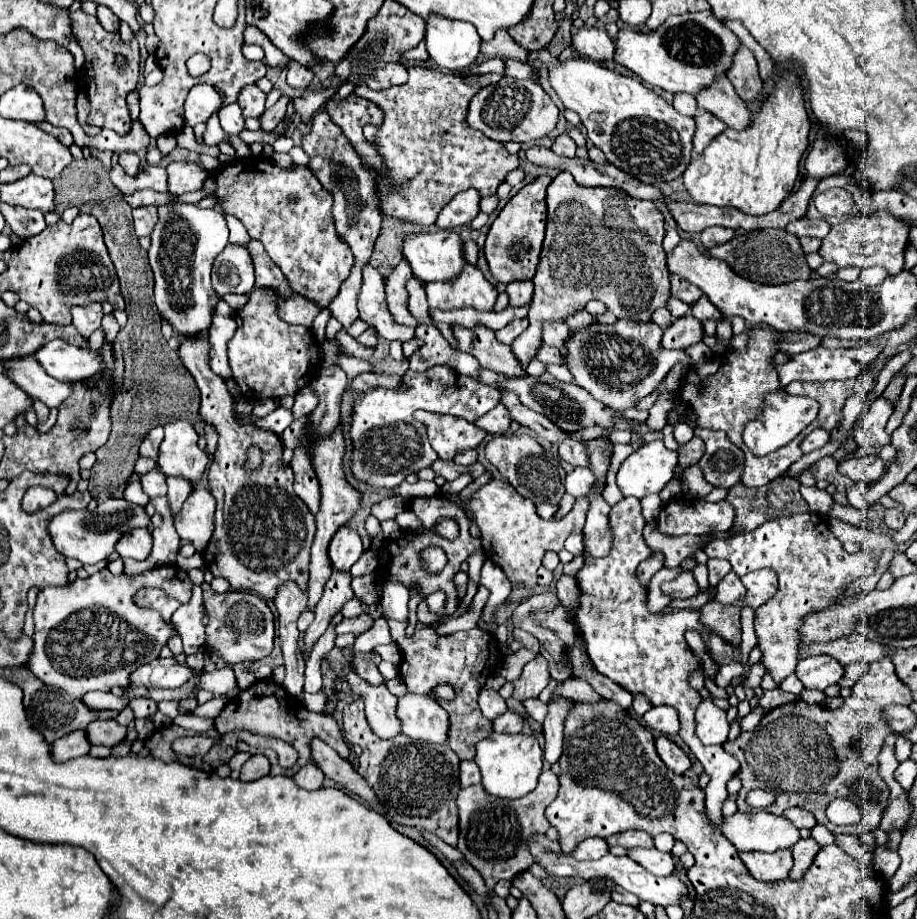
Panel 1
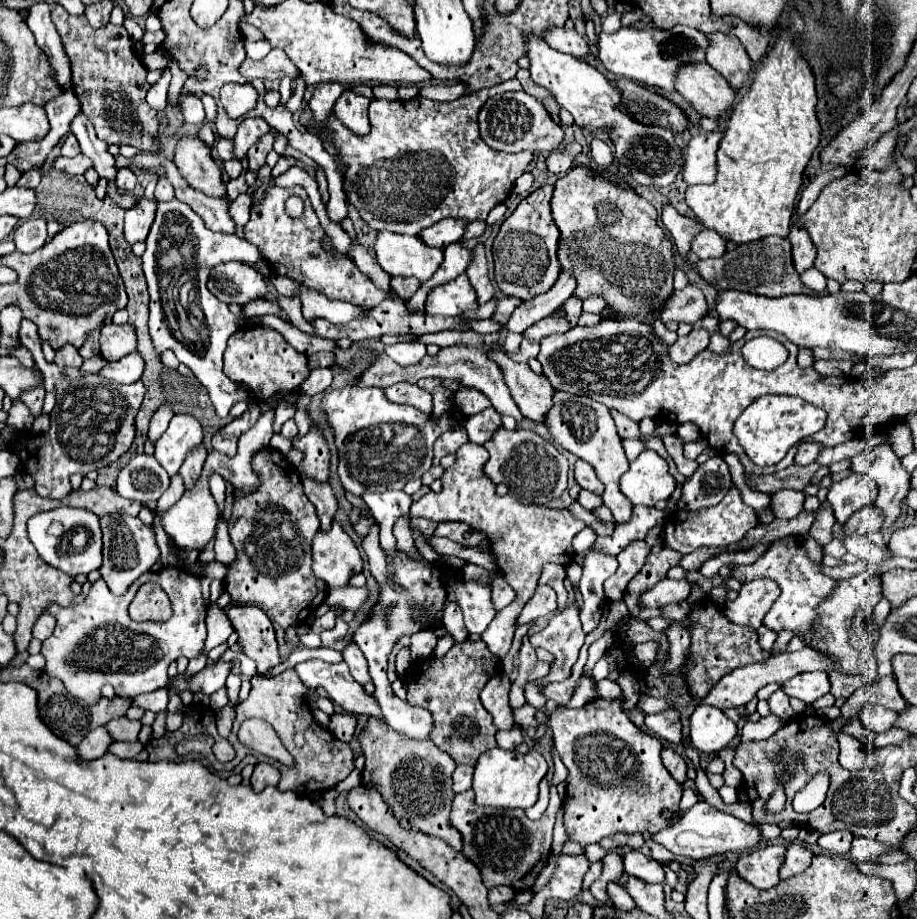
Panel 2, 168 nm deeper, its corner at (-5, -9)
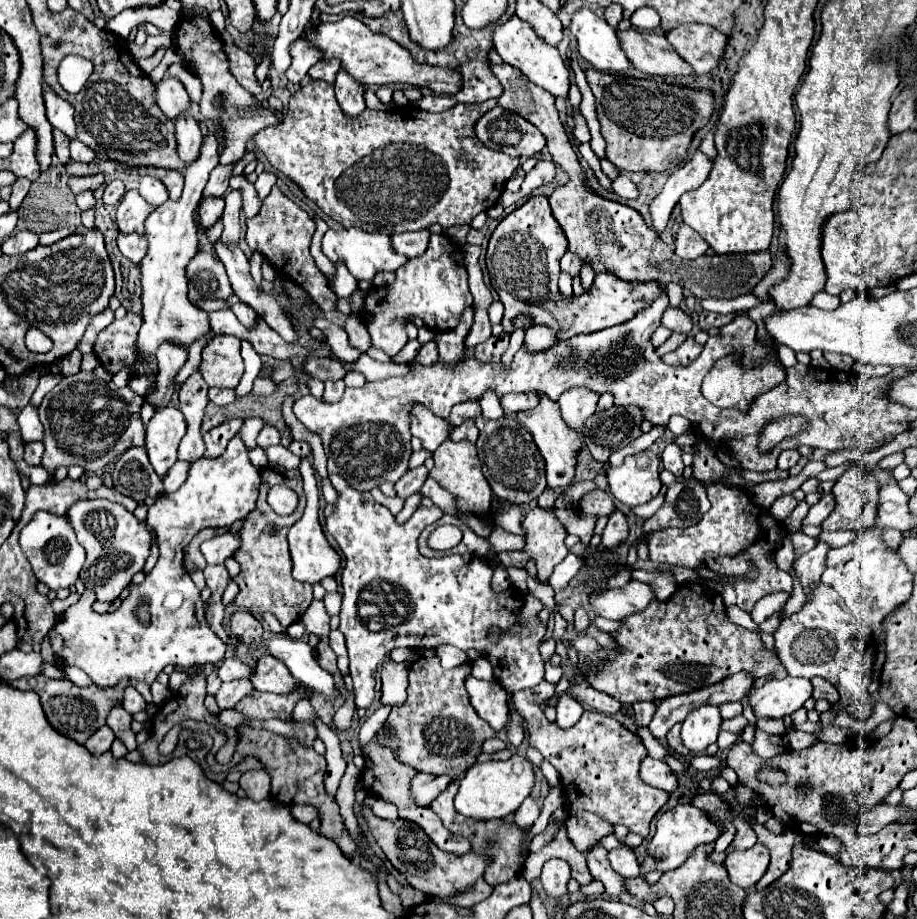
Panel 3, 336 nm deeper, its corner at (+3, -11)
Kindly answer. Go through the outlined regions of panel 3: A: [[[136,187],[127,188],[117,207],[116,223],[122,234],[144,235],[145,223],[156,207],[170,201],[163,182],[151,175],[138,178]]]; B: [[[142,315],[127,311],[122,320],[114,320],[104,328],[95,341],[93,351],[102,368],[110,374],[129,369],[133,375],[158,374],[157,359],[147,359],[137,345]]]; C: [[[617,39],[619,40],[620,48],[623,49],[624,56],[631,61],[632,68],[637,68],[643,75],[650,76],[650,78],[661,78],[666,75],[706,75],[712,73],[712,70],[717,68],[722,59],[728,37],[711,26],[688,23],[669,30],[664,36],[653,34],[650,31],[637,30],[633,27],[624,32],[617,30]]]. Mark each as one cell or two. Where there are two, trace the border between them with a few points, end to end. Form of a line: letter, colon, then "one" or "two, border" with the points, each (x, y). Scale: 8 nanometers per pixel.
A: two, border (136, 187), (138, 193), (155, 207)
B: one
C: two, border (665, 35), (664, 37), (674, 51), (696, 74)

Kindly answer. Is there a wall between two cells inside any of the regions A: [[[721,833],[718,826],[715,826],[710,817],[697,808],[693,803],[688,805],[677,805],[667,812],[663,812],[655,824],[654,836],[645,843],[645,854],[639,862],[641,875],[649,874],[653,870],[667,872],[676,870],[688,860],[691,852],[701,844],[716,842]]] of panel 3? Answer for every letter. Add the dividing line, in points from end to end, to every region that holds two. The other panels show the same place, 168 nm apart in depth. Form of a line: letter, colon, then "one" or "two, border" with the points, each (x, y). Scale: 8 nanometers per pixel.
A: one

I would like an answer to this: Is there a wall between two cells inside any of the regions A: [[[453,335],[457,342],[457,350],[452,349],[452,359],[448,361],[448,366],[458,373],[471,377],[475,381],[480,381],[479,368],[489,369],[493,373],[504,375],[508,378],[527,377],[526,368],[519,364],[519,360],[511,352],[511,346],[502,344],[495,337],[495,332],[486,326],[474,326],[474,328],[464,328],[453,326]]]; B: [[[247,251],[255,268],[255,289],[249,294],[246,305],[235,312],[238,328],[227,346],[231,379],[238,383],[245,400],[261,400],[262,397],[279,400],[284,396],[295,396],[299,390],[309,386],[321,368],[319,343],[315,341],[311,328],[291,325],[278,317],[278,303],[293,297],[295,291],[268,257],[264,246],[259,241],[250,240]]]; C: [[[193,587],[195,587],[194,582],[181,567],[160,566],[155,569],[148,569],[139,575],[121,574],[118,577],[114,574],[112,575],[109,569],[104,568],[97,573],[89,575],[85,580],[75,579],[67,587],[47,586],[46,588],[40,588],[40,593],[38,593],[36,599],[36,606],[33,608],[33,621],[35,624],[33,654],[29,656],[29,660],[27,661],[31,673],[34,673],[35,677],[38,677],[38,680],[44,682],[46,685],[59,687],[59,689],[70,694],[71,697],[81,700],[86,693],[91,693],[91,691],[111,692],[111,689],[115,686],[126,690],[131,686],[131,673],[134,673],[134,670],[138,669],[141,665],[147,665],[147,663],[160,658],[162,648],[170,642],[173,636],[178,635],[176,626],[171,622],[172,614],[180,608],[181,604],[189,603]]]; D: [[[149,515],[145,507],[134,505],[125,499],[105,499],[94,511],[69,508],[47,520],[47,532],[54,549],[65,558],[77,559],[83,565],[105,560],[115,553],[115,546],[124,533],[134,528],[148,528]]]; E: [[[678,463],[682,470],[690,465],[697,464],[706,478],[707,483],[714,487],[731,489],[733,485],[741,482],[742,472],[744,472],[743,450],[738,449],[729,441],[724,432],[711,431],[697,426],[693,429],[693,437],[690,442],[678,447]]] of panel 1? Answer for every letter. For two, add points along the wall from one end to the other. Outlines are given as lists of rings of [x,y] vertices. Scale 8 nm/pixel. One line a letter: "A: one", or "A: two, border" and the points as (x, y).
A: two, border (456, 350), (472, 355), (481, 367)
B: two, border (255, 288), (270, 287), (281, 299)
C: two, border (180, 604), (157, 586), (143, 586), (132, 596), (136, 604), (158, 612), (170, 622)
D: one
E: two, border (693, 436), (697, 436), (703, 442), (704, 447), (697, 464)

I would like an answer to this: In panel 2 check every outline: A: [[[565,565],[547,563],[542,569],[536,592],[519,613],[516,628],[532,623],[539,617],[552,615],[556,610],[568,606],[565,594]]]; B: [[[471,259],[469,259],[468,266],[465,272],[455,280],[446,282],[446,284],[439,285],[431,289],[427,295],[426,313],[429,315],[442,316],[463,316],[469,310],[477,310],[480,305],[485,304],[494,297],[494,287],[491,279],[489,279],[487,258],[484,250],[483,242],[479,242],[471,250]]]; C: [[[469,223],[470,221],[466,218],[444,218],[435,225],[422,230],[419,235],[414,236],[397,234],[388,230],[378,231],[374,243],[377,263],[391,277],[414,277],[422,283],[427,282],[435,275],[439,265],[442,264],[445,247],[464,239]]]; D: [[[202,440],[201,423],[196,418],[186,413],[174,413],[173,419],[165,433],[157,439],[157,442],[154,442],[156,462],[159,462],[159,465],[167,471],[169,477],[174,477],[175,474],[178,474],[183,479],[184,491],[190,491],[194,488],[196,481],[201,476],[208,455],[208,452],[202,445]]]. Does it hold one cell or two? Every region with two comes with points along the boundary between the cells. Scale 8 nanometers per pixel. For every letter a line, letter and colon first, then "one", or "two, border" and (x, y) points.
A: two, border (540, 583), (546, 583), (555, 590), (558, 608)
B: two, border (463, 273), (468, 277), (471, 287), (476, 292), (477, 301), (480, 304)
C: two, border (417, 236), (426, 243), (443, 249)
D: two, border (201, 445), (195, 447), (184, 458), (178, 468), (178, 473)

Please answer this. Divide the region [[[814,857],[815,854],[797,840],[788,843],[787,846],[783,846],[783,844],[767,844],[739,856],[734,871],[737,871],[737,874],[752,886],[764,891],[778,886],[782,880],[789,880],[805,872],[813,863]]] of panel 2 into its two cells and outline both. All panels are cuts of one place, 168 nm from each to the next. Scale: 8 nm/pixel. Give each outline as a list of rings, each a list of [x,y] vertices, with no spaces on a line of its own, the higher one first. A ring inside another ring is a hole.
[[[797,840],[788,843],[786,846],[785,863],[783,863],[782,869],[779,872],[781,881],[789,880],[805,872],[813,863],[814,857],[815,854]]]
[[[767,844],[739,856],[734,871],[759,890],[769,890],[781,882],[780,869],[785,863],[786,846]]]

